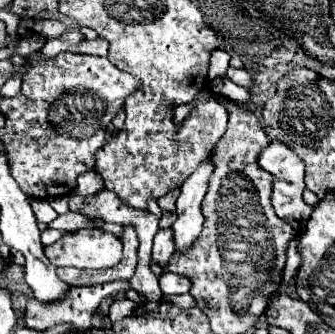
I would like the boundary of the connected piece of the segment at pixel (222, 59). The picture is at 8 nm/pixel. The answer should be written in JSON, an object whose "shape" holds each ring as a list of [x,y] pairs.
{"shape":[[[215,50],[211,54],[211,66],[209,66],[209,80],[213,80],[219,74],[225,74],[229,68],[229,54],[223,50]]]}

